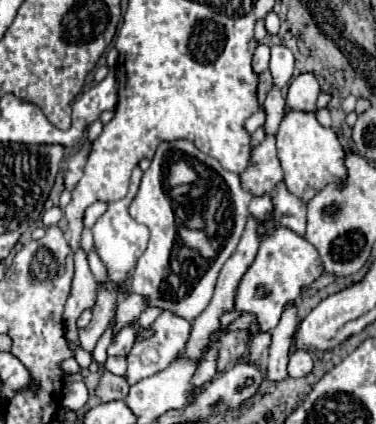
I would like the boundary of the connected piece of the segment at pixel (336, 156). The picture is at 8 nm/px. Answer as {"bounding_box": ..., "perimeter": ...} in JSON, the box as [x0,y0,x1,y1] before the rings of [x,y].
{"bounding_box":[275,110,345,202],"perimeter":[[[289,110],[283,116],[283,122],[275,138],[277,138],[277,156],[285,172],[285,186],[293,196],[301,198],[303,202],[309,202],[319,190],[323,190],[325,184],[343,180],[345,150],[333,128],[325,128],[317,122],[315,112]]]}

